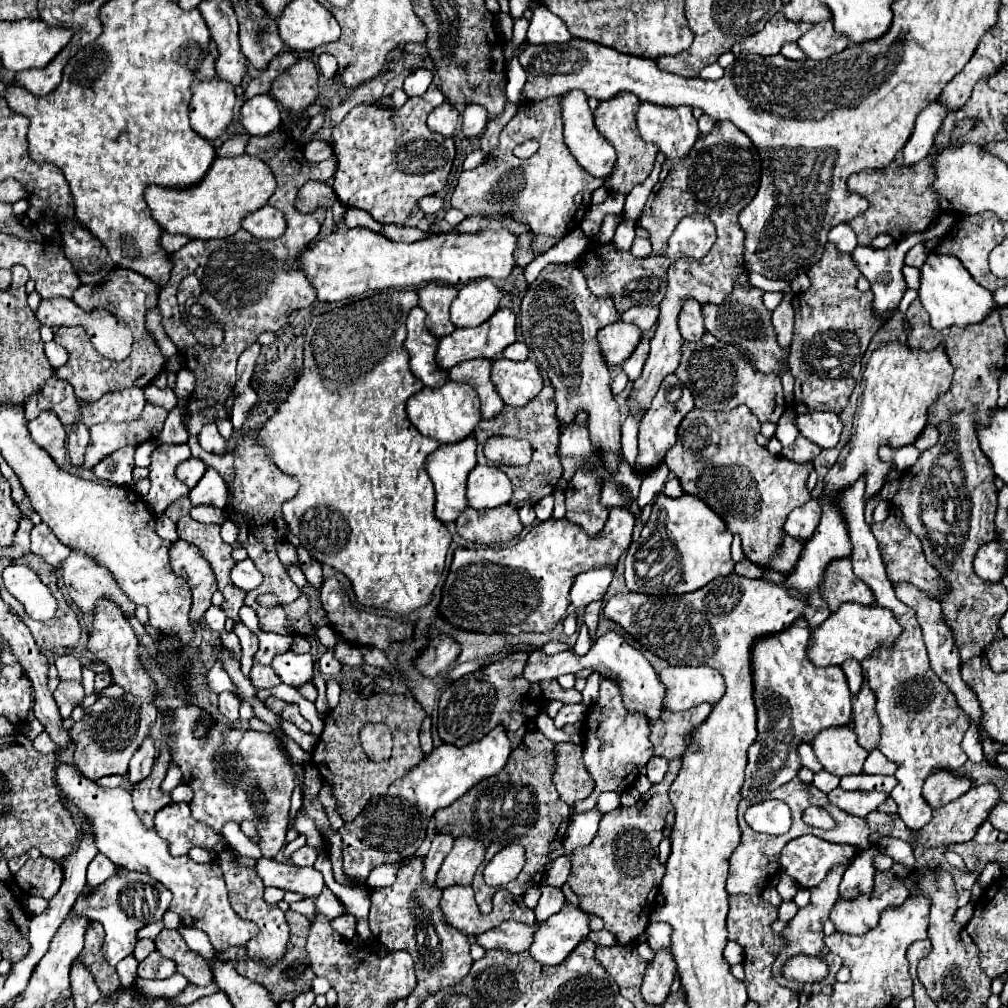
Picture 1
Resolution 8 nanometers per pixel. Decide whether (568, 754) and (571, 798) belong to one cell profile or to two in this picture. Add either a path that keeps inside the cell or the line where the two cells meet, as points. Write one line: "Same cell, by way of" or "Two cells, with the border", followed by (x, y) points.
Same cell, by way of (568, 776)

